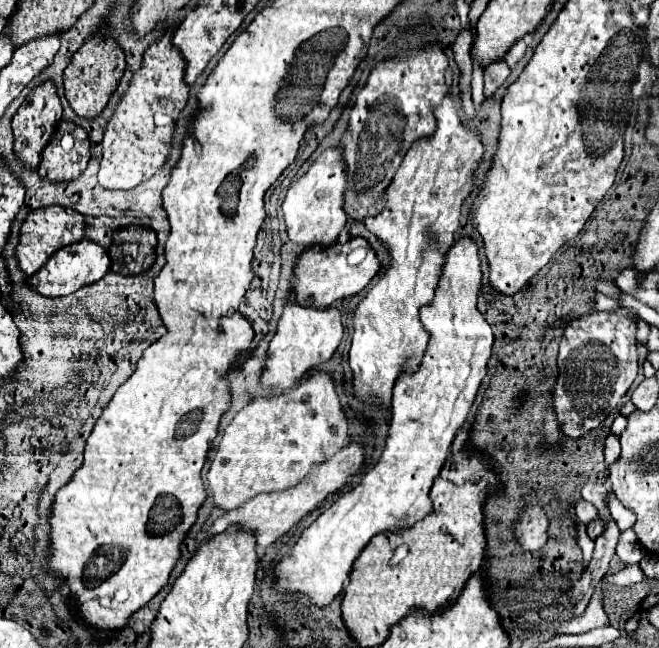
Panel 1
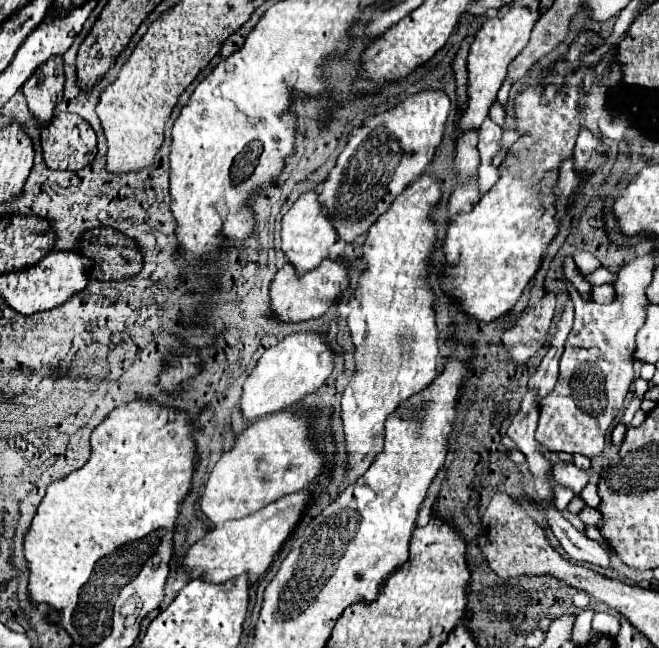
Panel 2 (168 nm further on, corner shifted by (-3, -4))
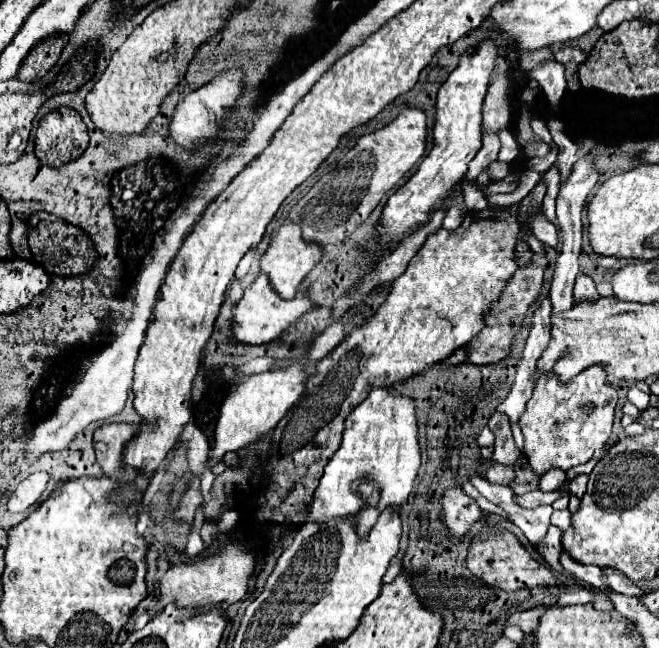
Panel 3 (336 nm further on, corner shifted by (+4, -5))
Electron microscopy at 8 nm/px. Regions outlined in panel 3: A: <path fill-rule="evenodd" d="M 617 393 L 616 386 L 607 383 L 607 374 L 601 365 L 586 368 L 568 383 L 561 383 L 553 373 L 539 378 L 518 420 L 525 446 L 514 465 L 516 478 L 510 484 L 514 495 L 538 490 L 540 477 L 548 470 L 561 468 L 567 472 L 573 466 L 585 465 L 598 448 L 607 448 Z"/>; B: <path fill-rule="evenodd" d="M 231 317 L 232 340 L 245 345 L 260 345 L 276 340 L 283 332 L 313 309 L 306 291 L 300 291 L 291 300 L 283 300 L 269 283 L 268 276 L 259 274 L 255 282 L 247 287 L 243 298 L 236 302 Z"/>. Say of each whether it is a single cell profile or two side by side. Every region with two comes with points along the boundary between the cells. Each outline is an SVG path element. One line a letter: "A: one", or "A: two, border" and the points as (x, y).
A: two, border (522, 454), (527, 465), (539, 477)
B: one

